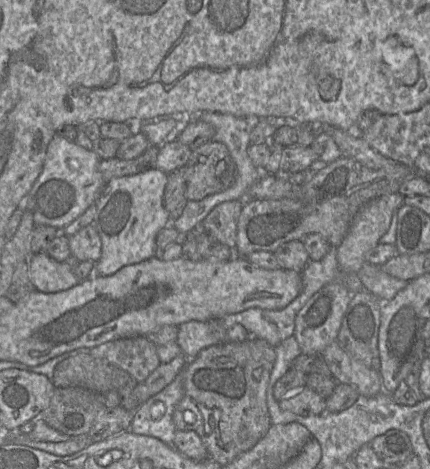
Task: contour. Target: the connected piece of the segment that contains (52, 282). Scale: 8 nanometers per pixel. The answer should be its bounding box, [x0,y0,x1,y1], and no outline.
[28,252,81,293]

